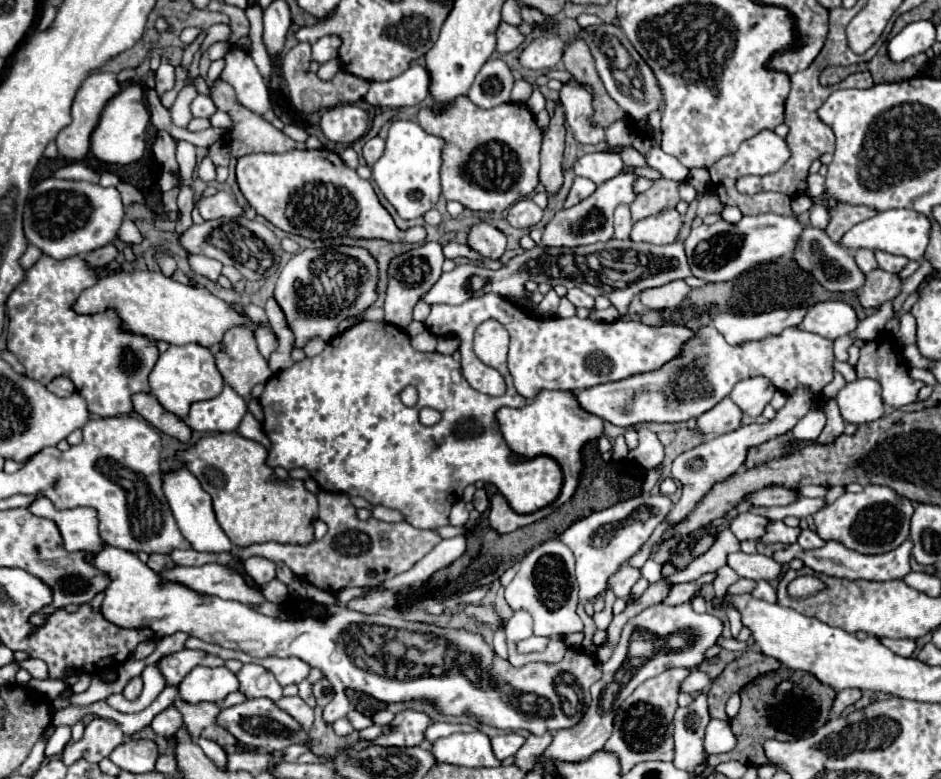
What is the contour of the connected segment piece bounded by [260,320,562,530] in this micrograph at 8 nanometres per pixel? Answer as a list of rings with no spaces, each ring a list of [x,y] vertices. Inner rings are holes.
[[[362,320],[358,324],[354,324],[352,328],[348,328],[344,334],[340,336],[334,336],[322,354],[314,356],[314,358],[304,358],[300,362],[294,362],[290,368],[274,374],[268,382],[266,382],[266,388],[260,396],[260,404],[264,408],[264,432],[266,436],[270,438],[272,442],[272,450],[268,454],[268,464],[272,468],[276,466],[282,466],[286,470],[292,470],[292,468],[304,468],[310,472],[310,476],[318,482],[318,486],[322,490],[328,490],[328,492],[342,492],[342,494],[350,494],[350,496],[362,496],[366,498],[370,504],[382,504],[386,508],[392,508],[392,510],[398,510],[402,512],[404,516],[404,522],[412,524],[414,528],[420,528],[420,530],[438,530],[442,526],[448,526],[448,514],[450,514],[450,508],[452,504],[456,504],[464,492],[464,488],[468,484],[474,484],[478,480],[486,482],[486,484],[494,484],[498,491],[506,498],[510,507],[519,514],[530,514],[538,510],[538,508],[544,508],[556,500],[556,496],[560,494],[562,488],[562,470],[558,466],[558,462],[554,462],[552,458],[534,458],[534,460],[528,460],[528,462],[518,462],[514,464],[509,460],[511,450],[508,448],[508,452],[499,452],[498,444],[504,444],[504,440],[500,438],[502,434],[492,434],[498,432],[498,420],[496,420],[496,412],[504,406],[508,408],[522,408],[526,404],[526,398],[522,398],[516,388],[512,386],[512,376],[508,372],[508,366],[506,366],[506,352],[508,352],[508,332],[506,328],[502,328],[502,324],[498,324],[496,320],[486,320],[484,324],[478,326],[476,330],[476,356],[486,362],[488,366],[492,366],[494,370],[498,370],[502,374],[502,378],[506,380],[506,392],[502,396],[488,396],[488,394],[482,394],[474,388],[470,388],[470,384],[466,382],[466,378],[462,376],[460,372],[460,364],[452,358],[452,356],[442,356],[438,352],[430,352],[430,354],[424,354],[424,352],[416,352],[412,346],[410,346],[410,338],[406,336],[406,332],[394,328],[392,324],[386,324],[386,322],[370,322],[370,320]],[[406,386],[414,386],[418,390],[418,402],[416,406],[408,408],[400,402],[400,392],[402,388]],[[428,406],[428,408],[434,408],[442,414],[440,422],[436,422],[434,426],[424,426],[420,424],[418,420],[418,412]]]

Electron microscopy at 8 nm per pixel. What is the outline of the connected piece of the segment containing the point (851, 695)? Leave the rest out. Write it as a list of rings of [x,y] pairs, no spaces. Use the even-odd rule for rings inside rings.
[[[842,690],[842,692],[838,692],[836,702],[834,702],[834,708],[832,708],[832,716],[840,716],[840,712],[846,706],[856,704],[860,698],[862,698],[862,690]]]

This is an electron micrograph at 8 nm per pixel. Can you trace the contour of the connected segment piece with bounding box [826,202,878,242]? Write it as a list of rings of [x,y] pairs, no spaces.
[[[838,202],[836,208],[830,208],[830,222],[828,222],[828,228],[826,228],[826,234],[834,240],[834,242],[840,242],[842,236],[856,224],[872,218],[878,214],[876,208],[870,208],[870,206],[852,206],[852,204],[844,204],[844,202]]]

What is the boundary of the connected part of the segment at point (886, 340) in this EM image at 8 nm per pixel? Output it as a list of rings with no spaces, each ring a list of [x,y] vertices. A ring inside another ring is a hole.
[[[882,332],[880,336],[864,342],[864,346],[860,348],[860,360],[856,364],[856,372],[858,372],[858,378],[878,380],[882,384],[884,402],[894,406],[894,408],[904,406],[904,404],[912,404],[916,400],[920,388],[924,386],[922,380],[914,380],[910,376],[910,370],[904,364],[904,358],[902,358],[902,350],[898,348],[898,342],[890,332]]]

